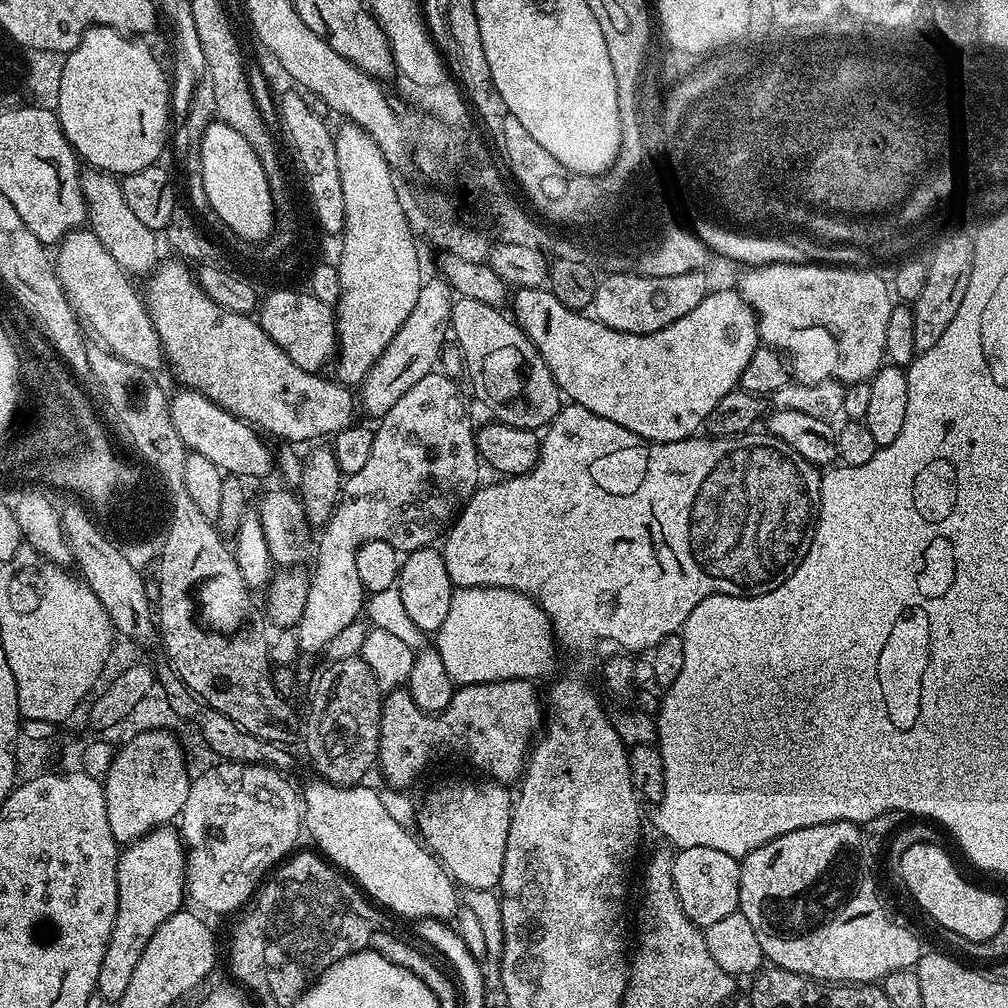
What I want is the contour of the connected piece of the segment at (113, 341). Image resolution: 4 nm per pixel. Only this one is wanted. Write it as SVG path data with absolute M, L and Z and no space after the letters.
M81 226L65 234L54 251L54 273L64 298L75 313L76 320L89 333L92 331L96 335L93 336L95 343L145 372L155 373L155 368L165 363L160 339L150 322L141 295L137 289L136 292L132 289L125 270L110 256L106 247L98 242L92 231Z

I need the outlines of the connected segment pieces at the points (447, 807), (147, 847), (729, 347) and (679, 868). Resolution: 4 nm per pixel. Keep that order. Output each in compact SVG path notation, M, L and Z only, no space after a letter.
M450 780L434 787L417 807L417 831L421 841L443 864L453 881L463 889L491 890L499 883L505 861L506 838L509 834L512 796L507 787L492 780L468 782Z
M165 826L155 828L141 840L127 845L119 853L116 861L118 870L118 914L110 934L110 942L106 948L106 958L102 960L102 970L98 974L96 992L104 1000L118 1002L122 994L130 986L130 978L138 967L138 958L142 958L142 950L146 950L146 942L176 912L181 911L186 904L186 885L184 883L184 841L175 827Z
M544 286L516 288L510 308L511 304L511 315L539 350L540 357L556 379L556 387L571 403L581 404L598 414L598 418L618 422L618 426L653 444L695 437L715 404L738 388L746 362L750 362L754 350L762 344L752 308L739 291L732 289L731 292L728 288L721 292L709 291L686 318L678 318L678 322L645 336L619 332L583 311L562 306L562 302Z
M690 846L679 849L671 857L672 861L672 882L678 896L678 902L686 914L690 923L703 930L714 926L722 918L730 918L740 907L738 890L740 889L740 860L730 854L722 854L722 850L710 850L708 846Z

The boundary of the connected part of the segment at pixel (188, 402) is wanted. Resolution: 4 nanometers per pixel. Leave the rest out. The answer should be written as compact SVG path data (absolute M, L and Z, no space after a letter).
M180 390L168 401L169 422L182 438L188 452L197 452L232 478L264 476L274 468L274 452L264 445L265 437L247 420L238 420L222 406L201 395L200 392Z

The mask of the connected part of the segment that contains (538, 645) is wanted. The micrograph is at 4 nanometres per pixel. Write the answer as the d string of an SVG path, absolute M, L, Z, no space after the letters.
M491 586L479 587L457 587L451 593L445 616L442 619L439 630L434 634L434 647L442 658L443 666L447 670L447 674L452 679L453 685L463 686L465 684L489 684L490 682L498 682L499 680L532 680L536 676L544 676L556 664L556 652L558 653L558 645L556 637L552 635L552 624L548 621L548 615L545 614L536 601L531 600L526 594L515 592L512 588L493 588Z

